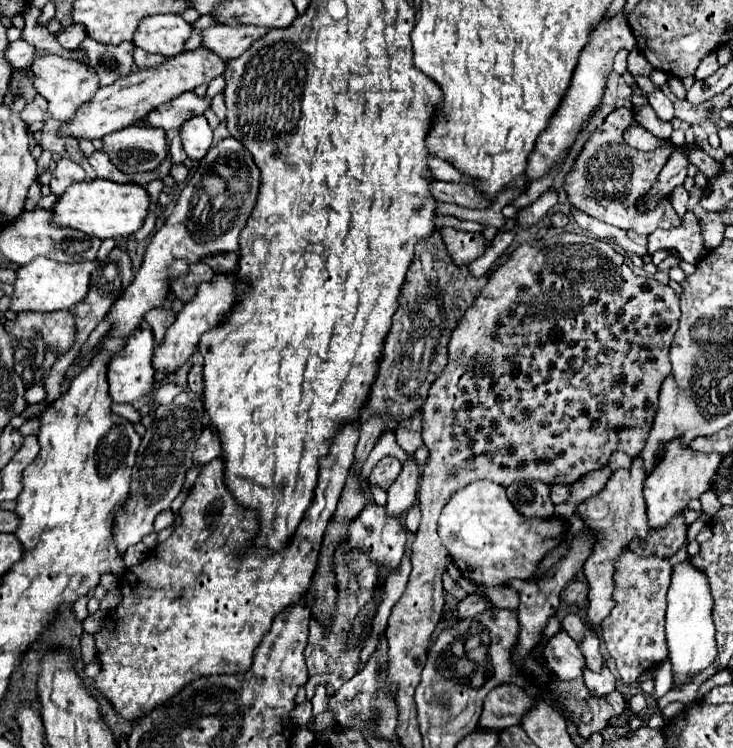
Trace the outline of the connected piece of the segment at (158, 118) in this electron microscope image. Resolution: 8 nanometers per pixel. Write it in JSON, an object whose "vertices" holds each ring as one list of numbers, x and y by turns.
{"vertices":[[192,91,180,93,176,99,162,103,154,111,150,111,142,123,152,125,152,127,162,127,166,131,174,131,184,123,184,119,192,115,202,115,206,109,210,109,210,101,204,97,196,97]]}

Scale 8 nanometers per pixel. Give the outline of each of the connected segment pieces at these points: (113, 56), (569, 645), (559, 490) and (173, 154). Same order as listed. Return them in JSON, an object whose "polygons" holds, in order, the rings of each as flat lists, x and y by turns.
{"polygons":[[[84,39,78,47,84,53,84,57,78,61,92,67,98,73,100,87,126,77,134,65,132,41,110,45,110,43,96,43,94,39]],[[558,631,554,637,548,639,544,657,558,679,570,681,582,677,582,669,586,665,584,655,578,649,578,643,566,631]],[[552,485,552,501,558,503,566,503,570,497,570,487,566,485]],[[176,135,176,137,170,141,170,159,172,159,172,163,182,165,182,163,186,161,186,157,188,157,188,155,186,155,182,143,180,143,180,137]]]}

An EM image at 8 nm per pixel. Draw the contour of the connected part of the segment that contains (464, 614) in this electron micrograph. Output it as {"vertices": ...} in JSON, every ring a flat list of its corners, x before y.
{"vertices":[[468,595,464,601,458,603,458,619,468,619,468,617,474,617,476,613,482,613,490,607,490,603,482,601,480,597,474,597,474,595]]}

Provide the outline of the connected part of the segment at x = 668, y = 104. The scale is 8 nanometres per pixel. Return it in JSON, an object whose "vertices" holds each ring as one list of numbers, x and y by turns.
{"vertices":[[652,91,648,93,648,103,652,105,652,109,656,111,656,115,662,119,662,121,672,121,674,119,674,107,672,107,672,101,662,93,662,91]]}

